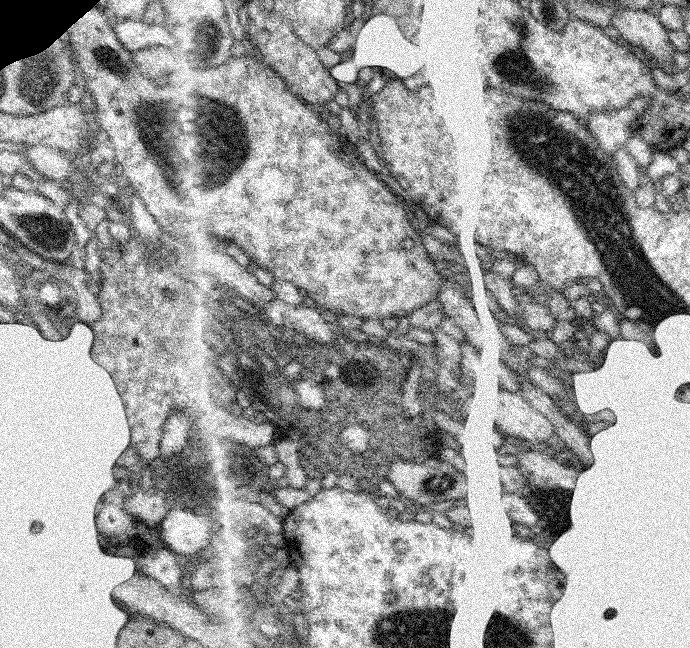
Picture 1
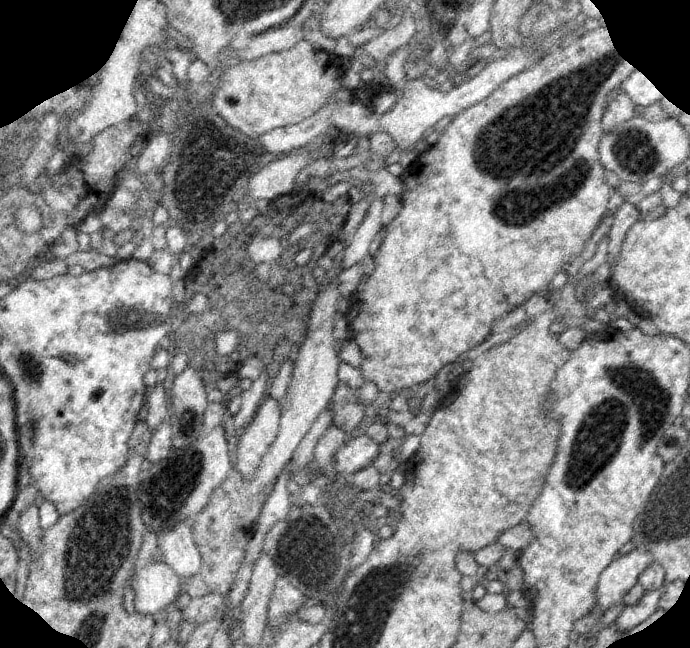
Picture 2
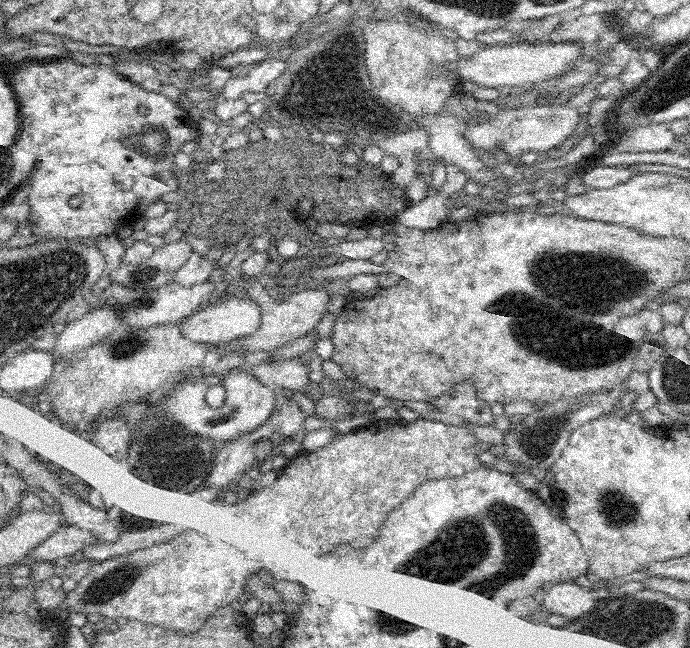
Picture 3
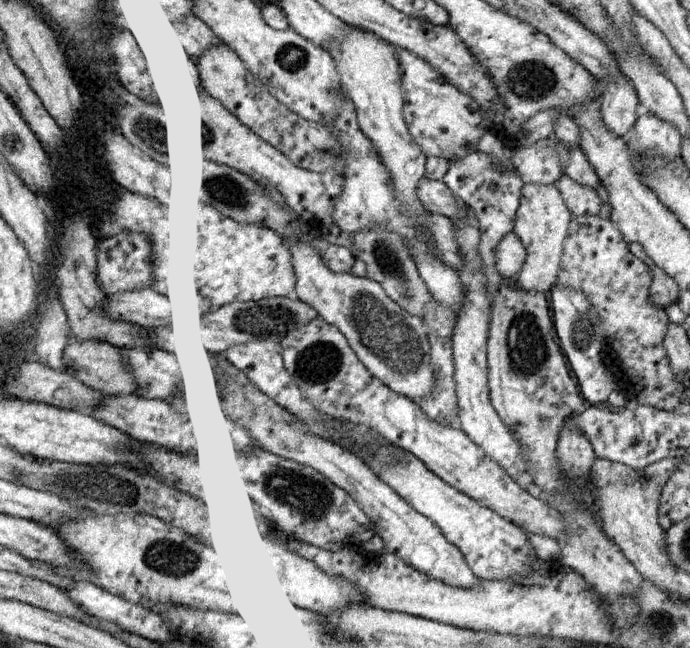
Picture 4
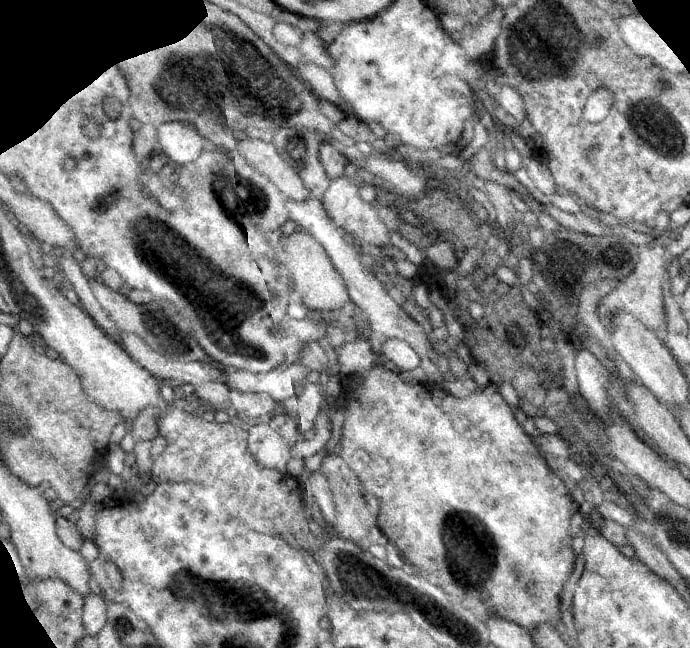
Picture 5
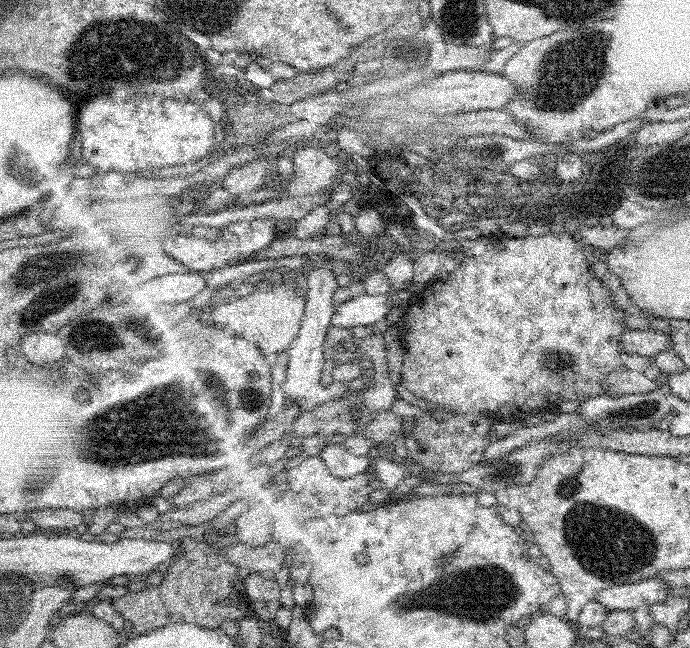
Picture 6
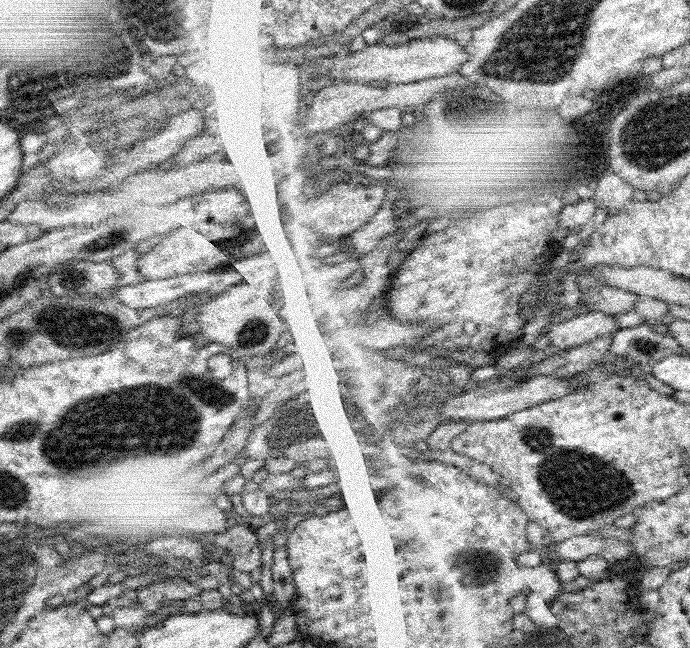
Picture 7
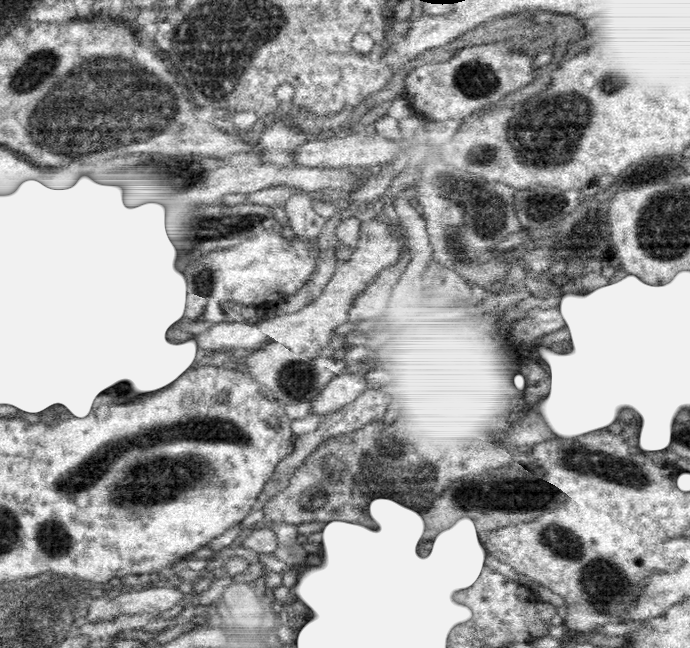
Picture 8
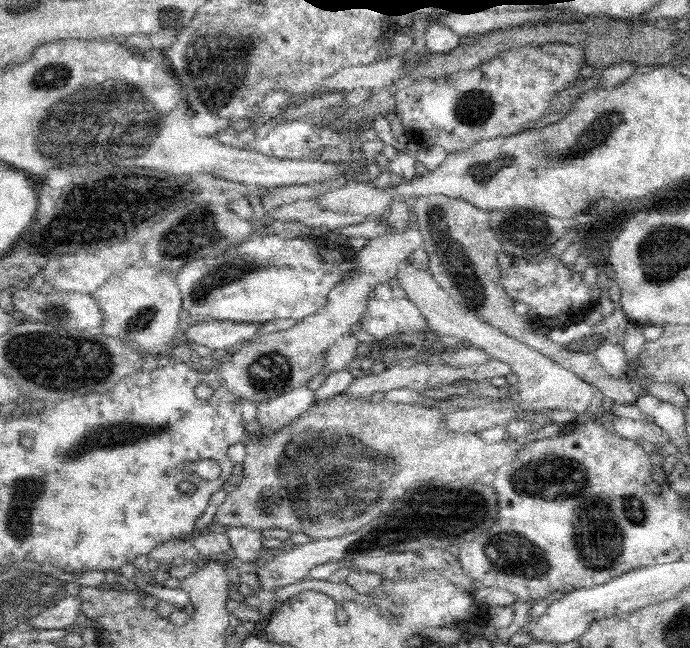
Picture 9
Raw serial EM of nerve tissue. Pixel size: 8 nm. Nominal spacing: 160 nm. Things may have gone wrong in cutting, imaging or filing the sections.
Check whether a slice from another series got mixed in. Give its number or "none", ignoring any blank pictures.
4

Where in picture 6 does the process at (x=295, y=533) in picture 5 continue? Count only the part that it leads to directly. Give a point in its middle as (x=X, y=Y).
(x=312, y=492)

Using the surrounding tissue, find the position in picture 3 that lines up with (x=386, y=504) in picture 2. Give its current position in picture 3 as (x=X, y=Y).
(x=252, y=468)

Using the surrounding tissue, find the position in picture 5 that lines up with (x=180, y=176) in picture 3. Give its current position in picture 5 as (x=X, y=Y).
(x=419, y=179)

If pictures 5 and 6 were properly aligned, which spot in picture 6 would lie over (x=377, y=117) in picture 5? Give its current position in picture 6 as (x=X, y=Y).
(x=164, y=179)

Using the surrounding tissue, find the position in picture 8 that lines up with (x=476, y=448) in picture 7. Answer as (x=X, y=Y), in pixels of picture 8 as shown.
(x=515, y=544)

